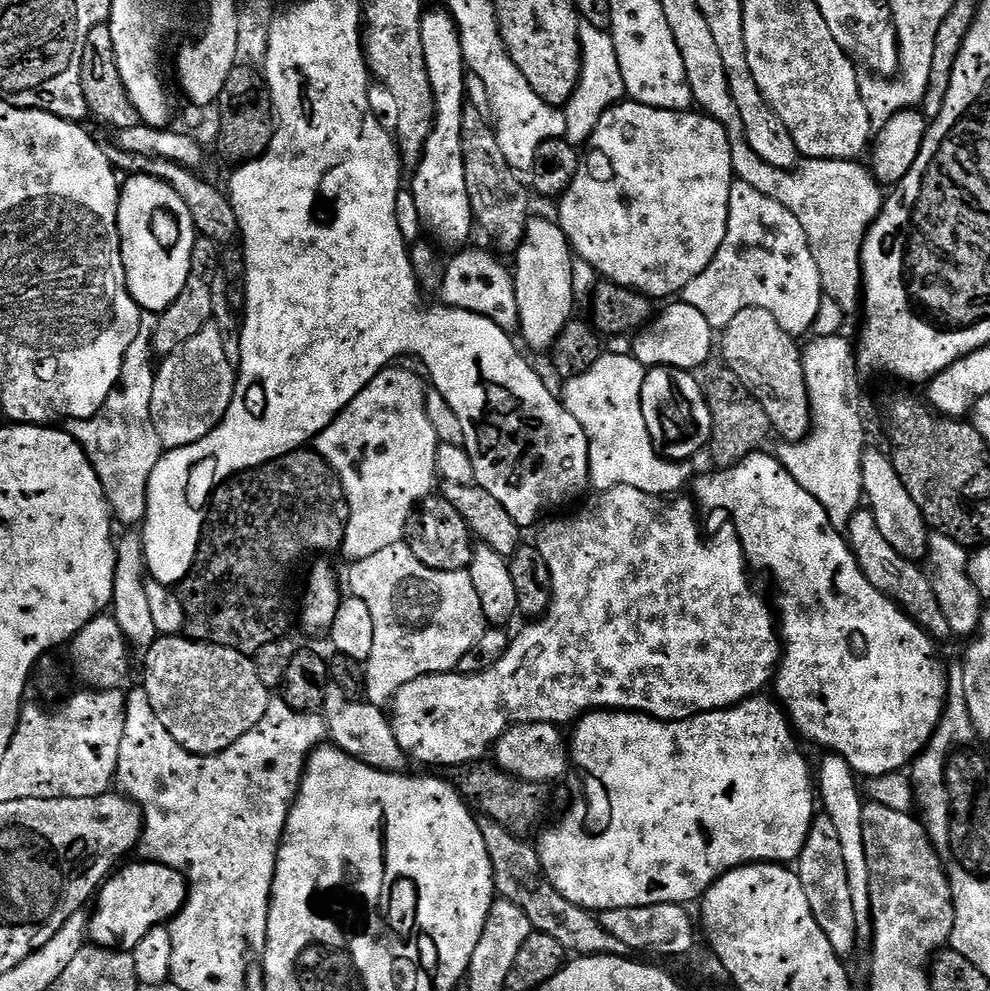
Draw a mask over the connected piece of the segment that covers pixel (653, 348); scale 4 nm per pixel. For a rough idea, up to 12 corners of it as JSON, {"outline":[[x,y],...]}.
{"outline":[[683,300],[637,331],[646,368],[697,370],[714,354],[714,330]]}

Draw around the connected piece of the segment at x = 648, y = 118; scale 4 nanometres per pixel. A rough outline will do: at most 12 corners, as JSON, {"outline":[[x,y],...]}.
{"outline":[[621,102],[558,200],[597,277],[672,298],[726,238],[726,130]]}

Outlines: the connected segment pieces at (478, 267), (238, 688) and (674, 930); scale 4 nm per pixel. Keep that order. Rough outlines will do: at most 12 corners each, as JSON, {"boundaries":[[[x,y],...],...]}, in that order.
{"boundaries":[[[476,246],[447,261],[439,295],[505,330],[520,323],[513,273]],[[161,635],[142,686],[170,738],[213,756],[270,690],[237,648]],[[683,904],[611,908],[600,925],[632,954],[687,957]]]}

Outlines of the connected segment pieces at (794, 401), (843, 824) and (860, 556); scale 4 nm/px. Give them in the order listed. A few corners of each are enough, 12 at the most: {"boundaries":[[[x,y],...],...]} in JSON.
{"boundaries":[[[770,310],[723,329],[727,371],[784,442],[812,429],[797,337]],[[825,753],[816,770],[823,813],[845,859],[856,949],[871,953],[870,870],[864,798],[844,758]],[[870,510],[846,539],[862,574],[933,640],[953,635],[925,569]]]}

